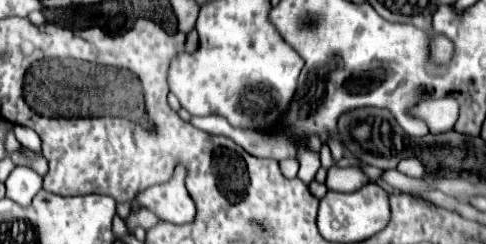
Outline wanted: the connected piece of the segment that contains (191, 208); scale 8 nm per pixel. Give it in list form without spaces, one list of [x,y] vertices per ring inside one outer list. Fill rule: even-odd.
[[[177,166],[169,182],[141,190],[135,198],[165,222],[189,224],[195,218],[195,204],[183,186],[183,180],[185,168]]]

